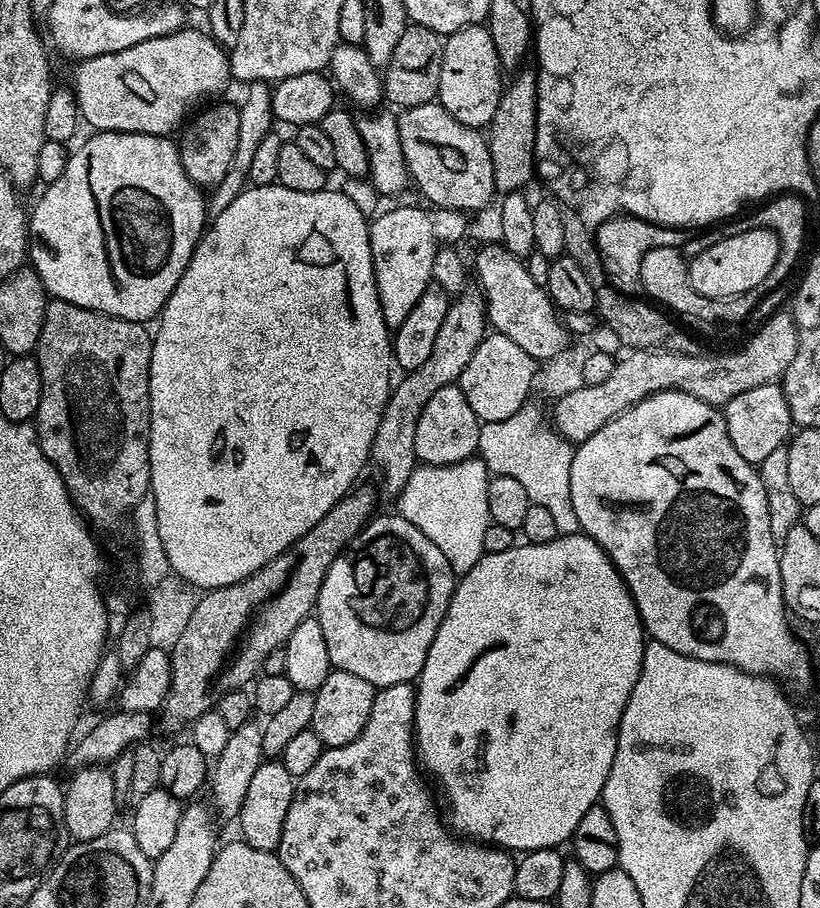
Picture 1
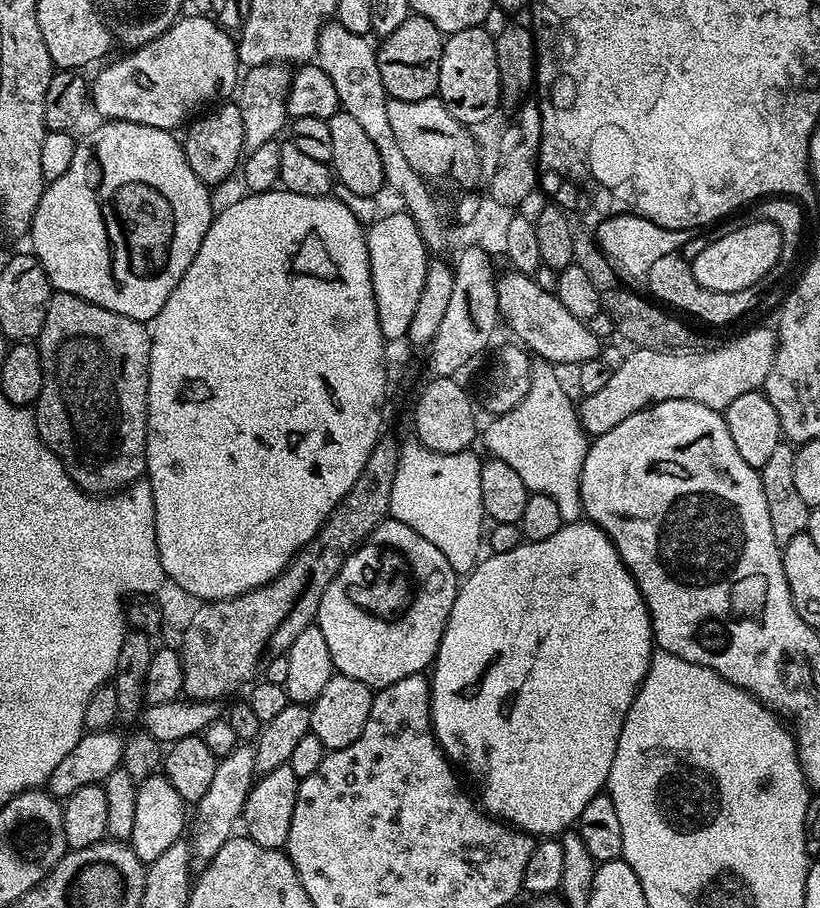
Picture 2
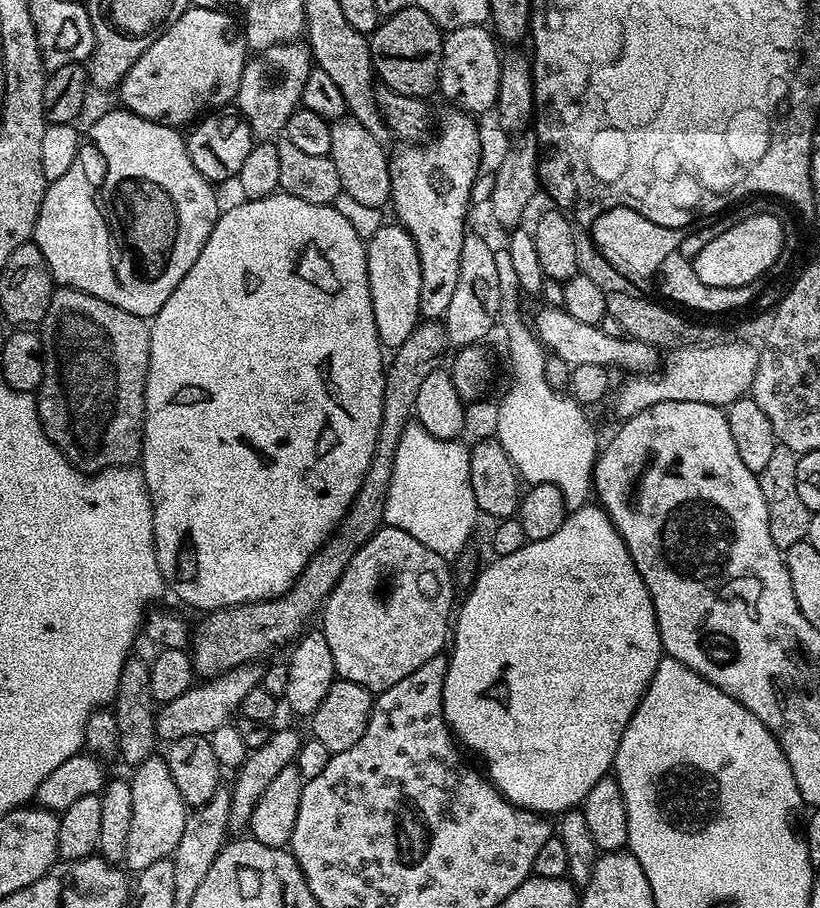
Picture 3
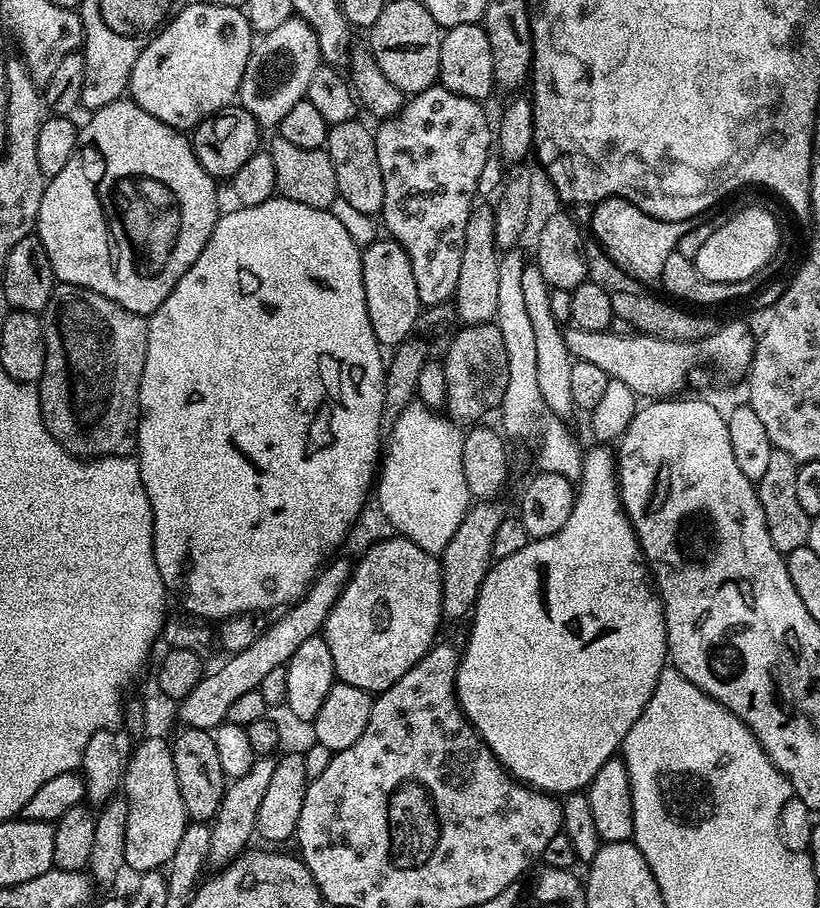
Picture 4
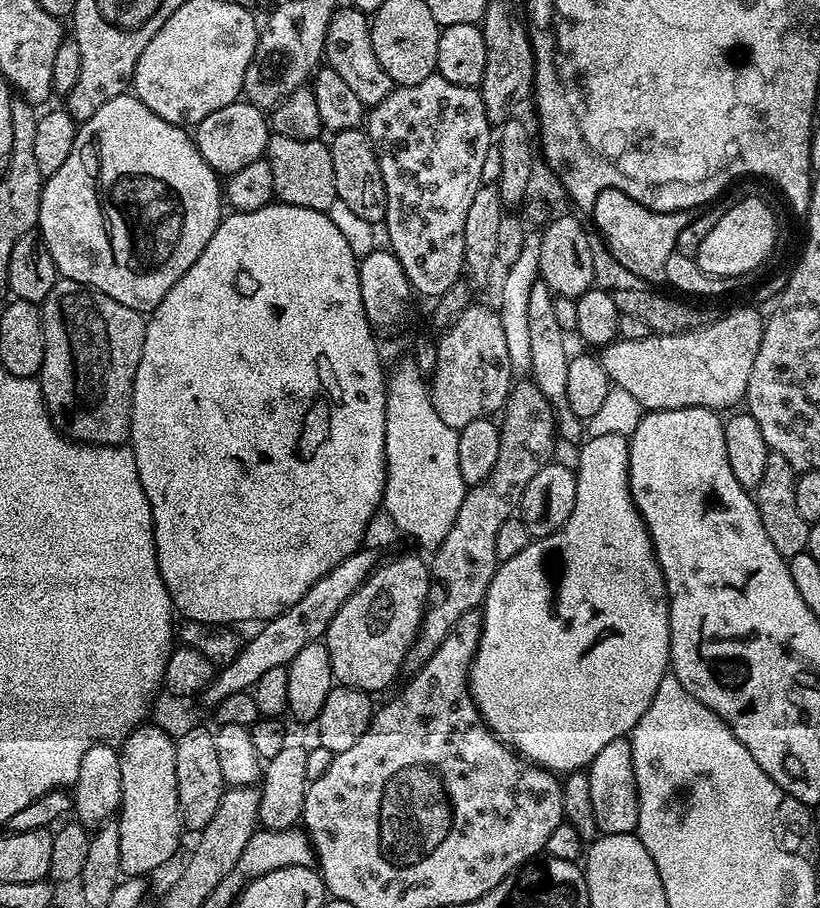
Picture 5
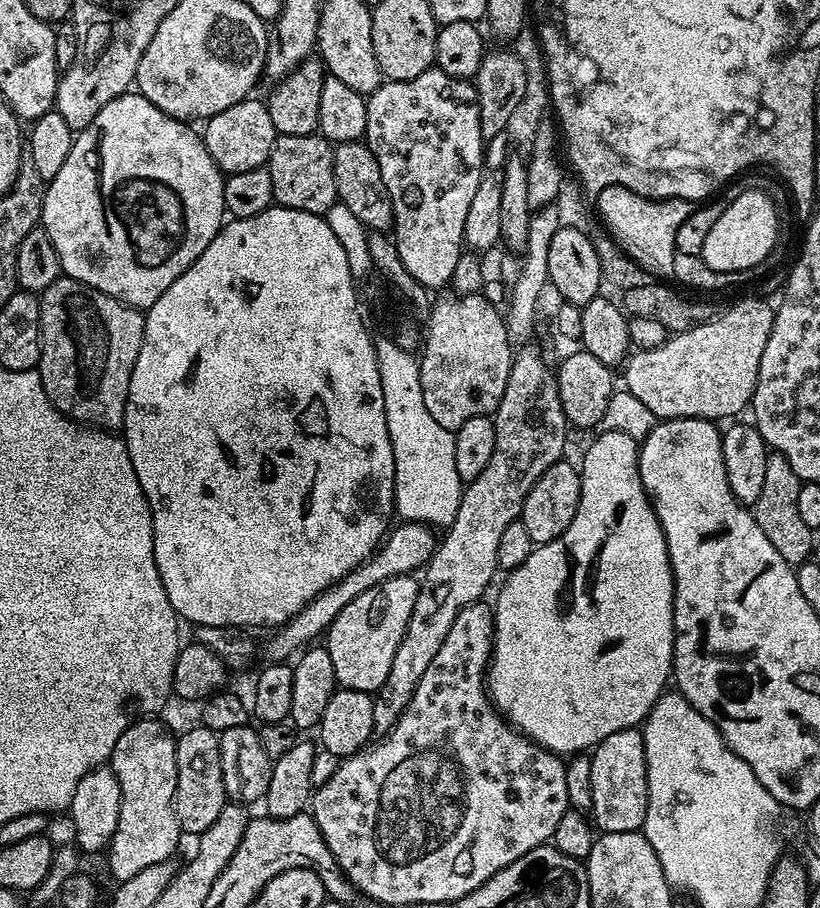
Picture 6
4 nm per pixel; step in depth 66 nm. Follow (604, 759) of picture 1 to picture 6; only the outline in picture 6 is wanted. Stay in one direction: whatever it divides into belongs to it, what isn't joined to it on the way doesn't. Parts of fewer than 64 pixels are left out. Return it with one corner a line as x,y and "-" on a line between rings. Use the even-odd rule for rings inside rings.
601,431
600,437
584,452
584,461
579,461
580,497
578,510
574,510
574,518
570,526
558,538
533,547
530,558
522,562
522,566
511,569
496,596
494,615
496,617
496,633
492,639
492,658
488,662
486,687
488,697
496,711
517,728
521,734
541,744
546,750
557,754
584,754
602,742
602,738
610,738
610,734
618,734
618,730
635,728
643,725
650,710
664,695
672,676
672,655
674,654
674,582
672,567
668,561
666,538
662,534
662,526
652,509
652,502
644,492
638,452
630,446
629,438
621,432

